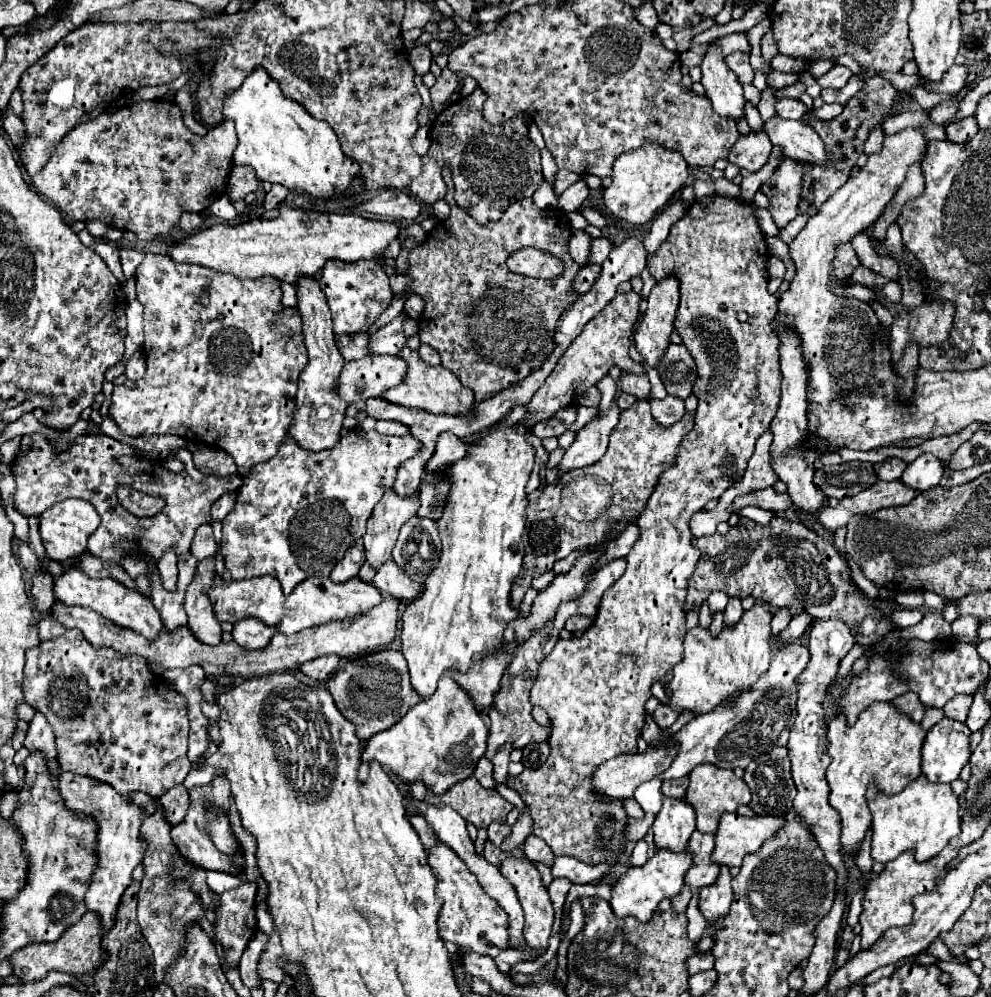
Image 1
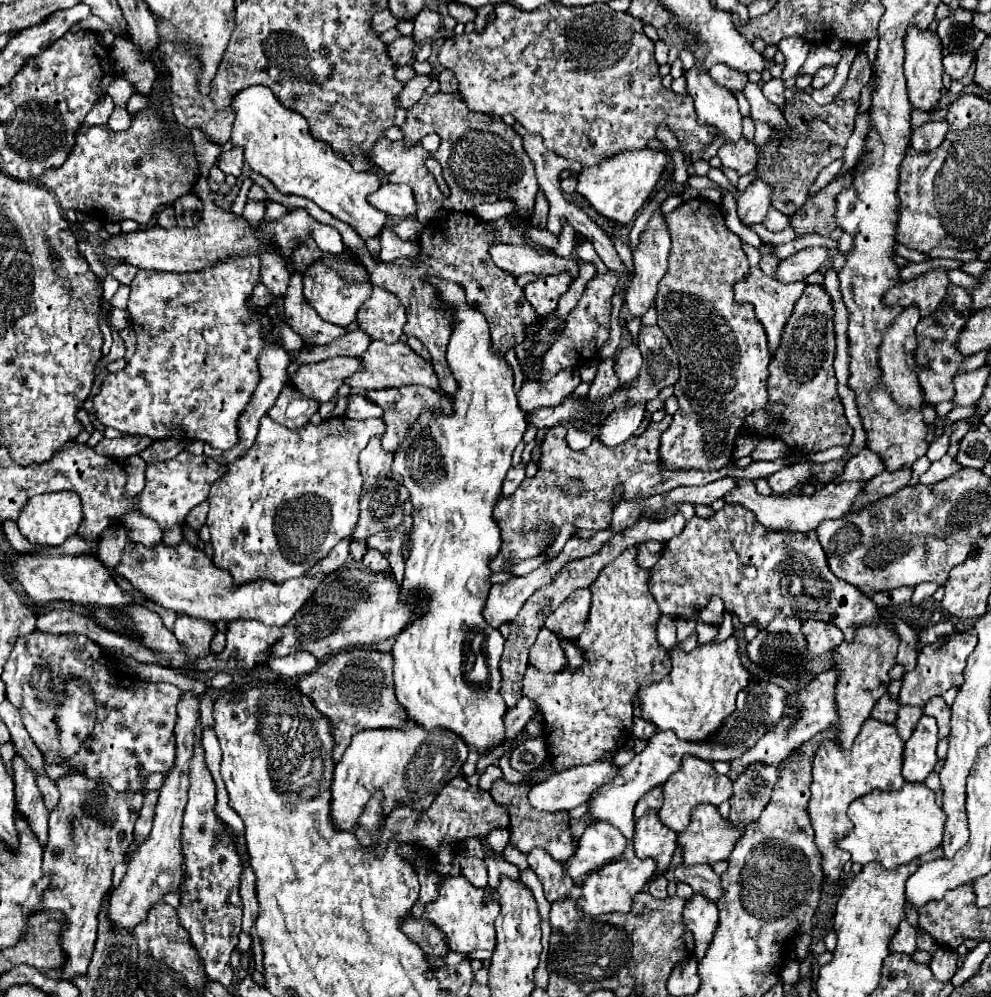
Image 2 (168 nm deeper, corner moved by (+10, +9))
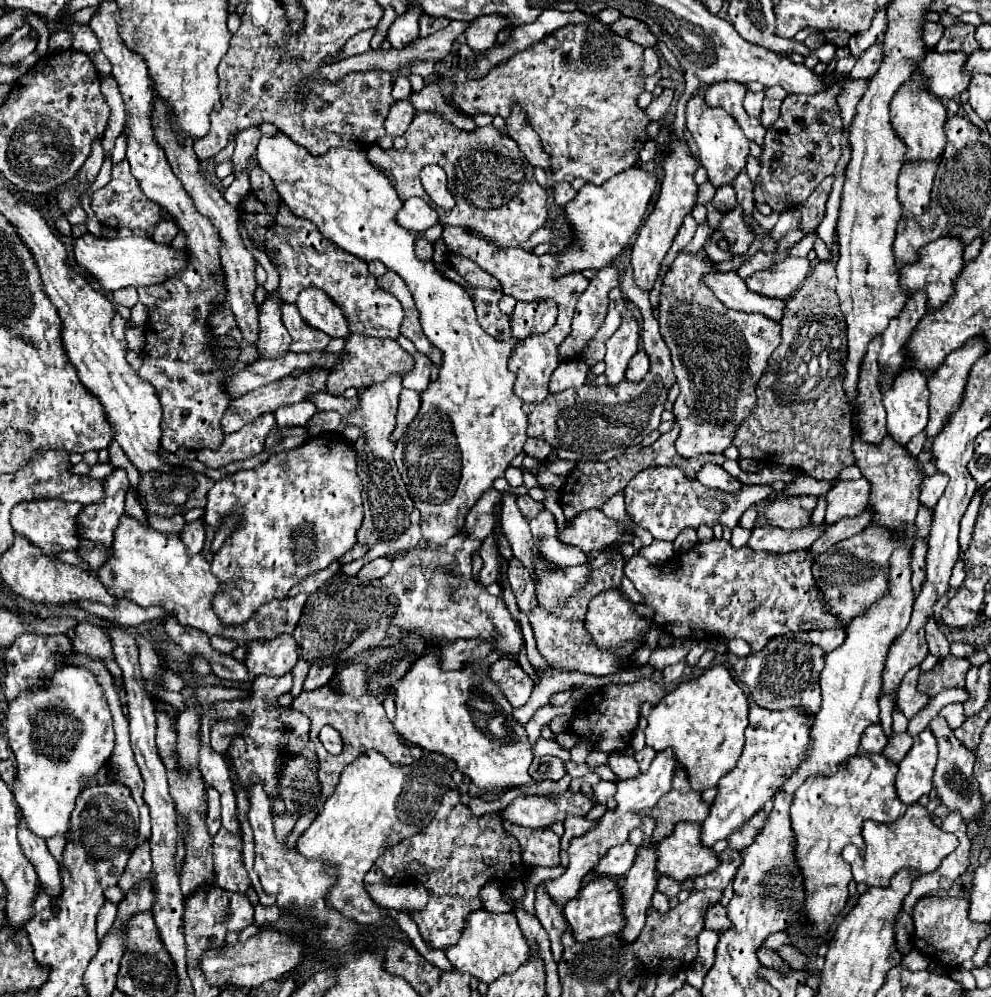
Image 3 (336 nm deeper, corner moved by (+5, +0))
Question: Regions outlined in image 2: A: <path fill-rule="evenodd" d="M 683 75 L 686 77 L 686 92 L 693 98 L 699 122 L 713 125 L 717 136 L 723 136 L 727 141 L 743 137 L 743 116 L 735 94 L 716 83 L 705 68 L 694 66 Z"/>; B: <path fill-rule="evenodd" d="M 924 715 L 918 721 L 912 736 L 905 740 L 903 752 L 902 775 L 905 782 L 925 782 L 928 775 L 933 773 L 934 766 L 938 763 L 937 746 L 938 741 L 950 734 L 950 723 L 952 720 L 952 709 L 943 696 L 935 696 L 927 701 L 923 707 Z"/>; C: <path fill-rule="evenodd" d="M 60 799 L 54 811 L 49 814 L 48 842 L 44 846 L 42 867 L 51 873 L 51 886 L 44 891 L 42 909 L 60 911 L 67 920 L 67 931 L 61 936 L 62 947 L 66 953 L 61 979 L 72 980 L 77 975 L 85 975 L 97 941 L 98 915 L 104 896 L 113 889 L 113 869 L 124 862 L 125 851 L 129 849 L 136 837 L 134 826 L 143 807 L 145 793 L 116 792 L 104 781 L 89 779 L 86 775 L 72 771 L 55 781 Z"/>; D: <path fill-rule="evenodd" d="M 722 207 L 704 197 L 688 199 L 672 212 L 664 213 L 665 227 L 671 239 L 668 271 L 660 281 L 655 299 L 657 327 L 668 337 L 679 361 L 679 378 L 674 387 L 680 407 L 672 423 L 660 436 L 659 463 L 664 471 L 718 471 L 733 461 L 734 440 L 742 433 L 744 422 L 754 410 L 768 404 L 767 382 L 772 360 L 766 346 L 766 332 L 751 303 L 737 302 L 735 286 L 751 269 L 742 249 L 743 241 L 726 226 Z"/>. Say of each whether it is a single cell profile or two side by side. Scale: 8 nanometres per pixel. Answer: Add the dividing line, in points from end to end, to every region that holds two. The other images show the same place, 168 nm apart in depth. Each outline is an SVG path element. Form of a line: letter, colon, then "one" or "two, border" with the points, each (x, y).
A: one
B: two, border (924, 714), (930, 715), (935, 719), (939, 739)
C: one
D: one

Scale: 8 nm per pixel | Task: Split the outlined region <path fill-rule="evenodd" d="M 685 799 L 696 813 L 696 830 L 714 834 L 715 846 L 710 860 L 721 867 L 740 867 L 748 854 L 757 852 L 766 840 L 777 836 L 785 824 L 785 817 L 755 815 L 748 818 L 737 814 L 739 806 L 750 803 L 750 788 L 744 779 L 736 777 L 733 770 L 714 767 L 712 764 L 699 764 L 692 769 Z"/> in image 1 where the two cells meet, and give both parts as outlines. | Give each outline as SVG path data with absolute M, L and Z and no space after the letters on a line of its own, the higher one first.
M706 763L699 764L690 772L685 799L696 813L696 830L715 834L722 814L737 812L739 806L749 804L751 791L744 779L736 777L733 770L725 770Z
M737 812L722 814L710 860L721 867L740 867L748 854L757 852L766 840L777 836L783 824L785 817L755 815L748 818Z

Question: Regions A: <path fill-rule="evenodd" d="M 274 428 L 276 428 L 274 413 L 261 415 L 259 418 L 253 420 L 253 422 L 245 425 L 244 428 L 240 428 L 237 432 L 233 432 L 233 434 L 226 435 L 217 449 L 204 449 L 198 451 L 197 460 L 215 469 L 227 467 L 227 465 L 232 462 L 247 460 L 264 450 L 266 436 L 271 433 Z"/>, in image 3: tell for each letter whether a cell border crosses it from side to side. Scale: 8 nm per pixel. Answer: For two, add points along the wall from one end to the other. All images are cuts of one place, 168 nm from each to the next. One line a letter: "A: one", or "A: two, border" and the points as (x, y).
A: one

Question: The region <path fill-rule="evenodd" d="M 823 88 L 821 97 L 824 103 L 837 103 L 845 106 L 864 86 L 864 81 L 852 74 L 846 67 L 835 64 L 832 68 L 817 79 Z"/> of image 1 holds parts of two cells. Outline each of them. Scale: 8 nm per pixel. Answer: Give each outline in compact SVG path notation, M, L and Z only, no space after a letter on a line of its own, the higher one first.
M835 64L824 76L820 76L817 81L823 89L840 89L844 87L852 75L852 72L846 66Z
M852 75L843 88L823 89L821 91L821 97L824 103L837 103L845 106L854 96L857 96L862 86L864 86L864 81L860 77Z

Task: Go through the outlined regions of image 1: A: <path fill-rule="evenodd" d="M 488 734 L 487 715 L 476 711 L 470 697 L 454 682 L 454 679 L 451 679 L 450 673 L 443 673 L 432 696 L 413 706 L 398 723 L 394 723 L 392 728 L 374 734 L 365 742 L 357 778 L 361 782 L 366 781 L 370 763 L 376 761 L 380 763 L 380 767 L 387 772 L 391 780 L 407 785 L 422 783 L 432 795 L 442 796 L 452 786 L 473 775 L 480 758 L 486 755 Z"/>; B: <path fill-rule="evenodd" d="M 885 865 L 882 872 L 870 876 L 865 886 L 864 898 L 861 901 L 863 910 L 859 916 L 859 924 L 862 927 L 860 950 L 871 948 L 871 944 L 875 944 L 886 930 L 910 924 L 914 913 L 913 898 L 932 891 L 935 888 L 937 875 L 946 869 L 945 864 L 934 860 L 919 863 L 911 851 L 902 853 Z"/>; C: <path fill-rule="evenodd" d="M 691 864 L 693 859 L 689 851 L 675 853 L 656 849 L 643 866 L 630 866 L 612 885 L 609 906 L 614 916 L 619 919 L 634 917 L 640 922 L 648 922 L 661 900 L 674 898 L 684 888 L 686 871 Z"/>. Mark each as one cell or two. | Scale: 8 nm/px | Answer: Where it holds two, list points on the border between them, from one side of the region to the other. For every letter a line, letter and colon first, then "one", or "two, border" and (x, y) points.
A: one
B: one
C: one

